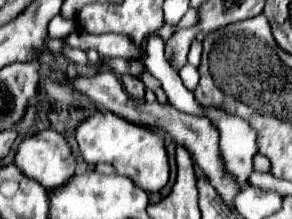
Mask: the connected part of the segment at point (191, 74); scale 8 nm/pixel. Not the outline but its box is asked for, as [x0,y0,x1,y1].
[180,64,200,90]

